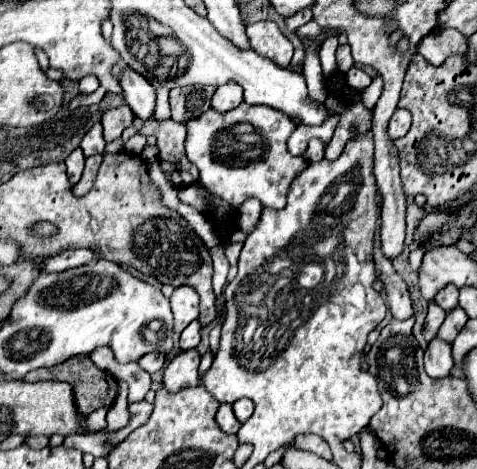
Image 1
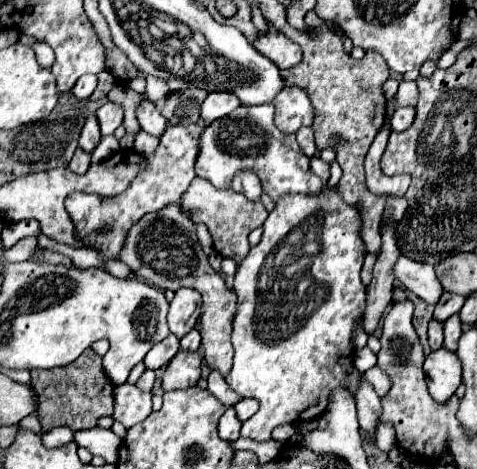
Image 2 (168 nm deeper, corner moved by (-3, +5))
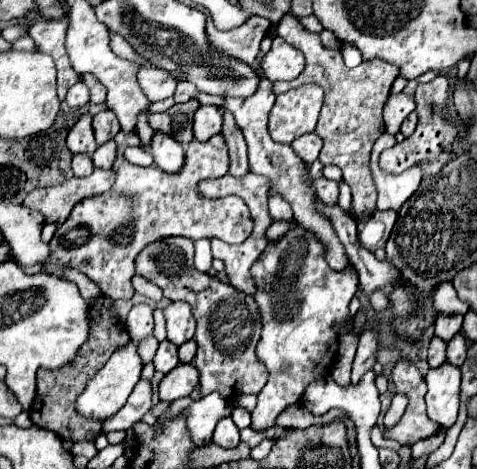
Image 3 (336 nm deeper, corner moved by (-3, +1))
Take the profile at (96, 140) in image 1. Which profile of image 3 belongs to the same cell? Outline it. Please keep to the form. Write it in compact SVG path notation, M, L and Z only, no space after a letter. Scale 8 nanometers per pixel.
M83 115L69 131L67 135L67 147L71 153L85 153L93 155L97 149L95 137L93 137L93 127L91 127L91 115Z

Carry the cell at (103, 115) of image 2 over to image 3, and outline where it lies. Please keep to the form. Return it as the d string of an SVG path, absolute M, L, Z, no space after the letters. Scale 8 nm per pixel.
M101 111L93 117L93 131L97 145L103 145L105 141L113 139L119 133L119 121L115 119L113 111Z

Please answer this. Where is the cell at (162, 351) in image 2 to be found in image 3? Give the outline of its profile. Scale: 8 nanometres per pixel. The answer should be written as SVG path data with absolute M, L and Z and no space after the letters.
M163 341L157 349L153 365L155 365L155 371L161 371L161 373L169 373L173 367L177 367L179 365L177 345L173 345L171 341Z

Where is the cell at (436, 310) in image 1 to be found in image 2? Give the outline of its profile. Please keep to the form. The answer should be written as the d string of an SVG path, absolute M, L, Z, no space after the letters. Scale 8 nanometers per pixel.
M435 319L429 323L429 347L431 351L443 347L443 325Z

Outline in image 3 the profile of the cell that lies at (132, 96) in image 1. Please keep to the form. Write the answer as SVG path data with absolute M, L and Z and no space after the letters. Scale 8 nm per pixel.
M163 131L153 133L151 153L153 153L155 165L167 173L175 173L183 165L183 145Z

